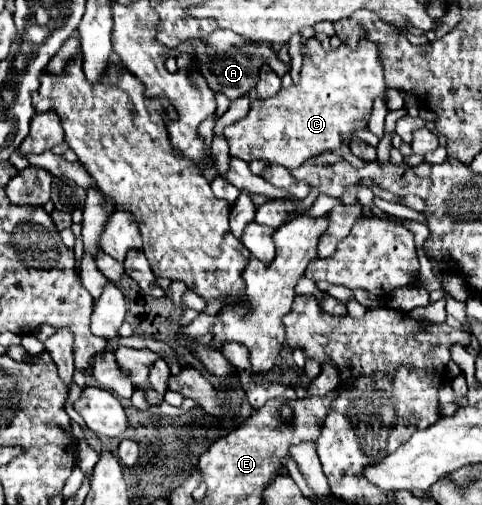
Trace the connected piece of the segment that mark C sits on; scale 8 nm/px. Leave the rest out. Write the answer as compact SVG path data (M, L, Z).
M307 39L301 55L303 65L297 85L267 99L253 99L249 113L223 129L231 157L247 163L261 157L271 165L297 169L311 155L337 151L341 137L351 139L353 129L367 127L373 101L387 93L383 69L377 61L379 47L363 39L355 51L347 45L325 51L317 39Z

